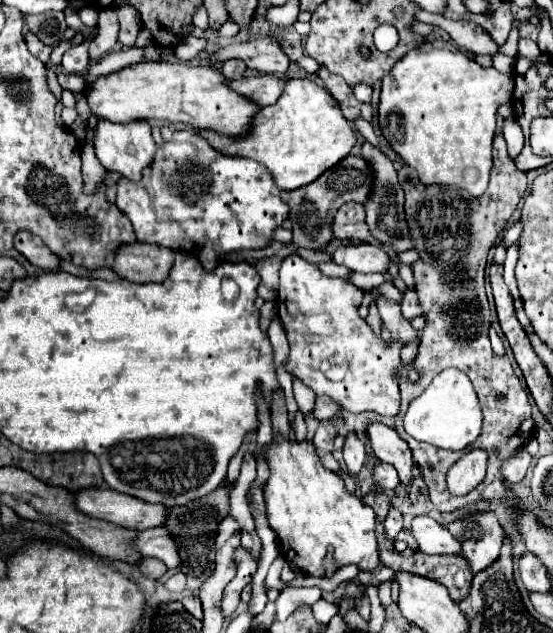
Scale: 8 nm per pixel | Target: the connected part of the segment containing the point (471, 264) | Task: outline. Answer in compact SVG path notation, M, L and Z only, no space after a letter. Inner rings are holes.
M495 135L493 139L493 171L489 189L481 197L471 197L465 189L459 187L423 187L417 179L417 173L403 165L399 169L399 185L405 191L405 219L409 223L409 239L419 251L419 261L415 261L415 291L419 297L419 305L423 307L425 329L421 331L421 345L415 359L415 367L419 371L419 381L411 383L405 379L405 369L399 367L401 377L401 405L395 419L395 430L404 439L415 457L415 463L421 467L425 483L429 487L431 501L439 511L453 511L475 503L479 499L503 499L509 497L509 489L499 473L501 459L495 457L497 451L509 455L513 445L523 445L533 435L533 419L531 419L531 403L527 393L513 373L513 367L507 357L495 357L489 345L489 303L485 295L485 265L489 249L495 239L503 231L511 213L515 211L519 199L527 189L527 175L515 167L515 161L509 157L507 143L503 135ZM447 367L457 367L467 373L473 381L473 387L479 397L479 405L483 407L483 435L479 435L465 451L443 451L429 453L429 447L417 447L418 442L409 436L403 427L403 418L409 403L425 391L431 379ZM495 395L505 395L505 403L497 403ZM483 449L489 455L486 476L481 485L463 497L455 497L447 491L447 471L449 467L467 451Z

